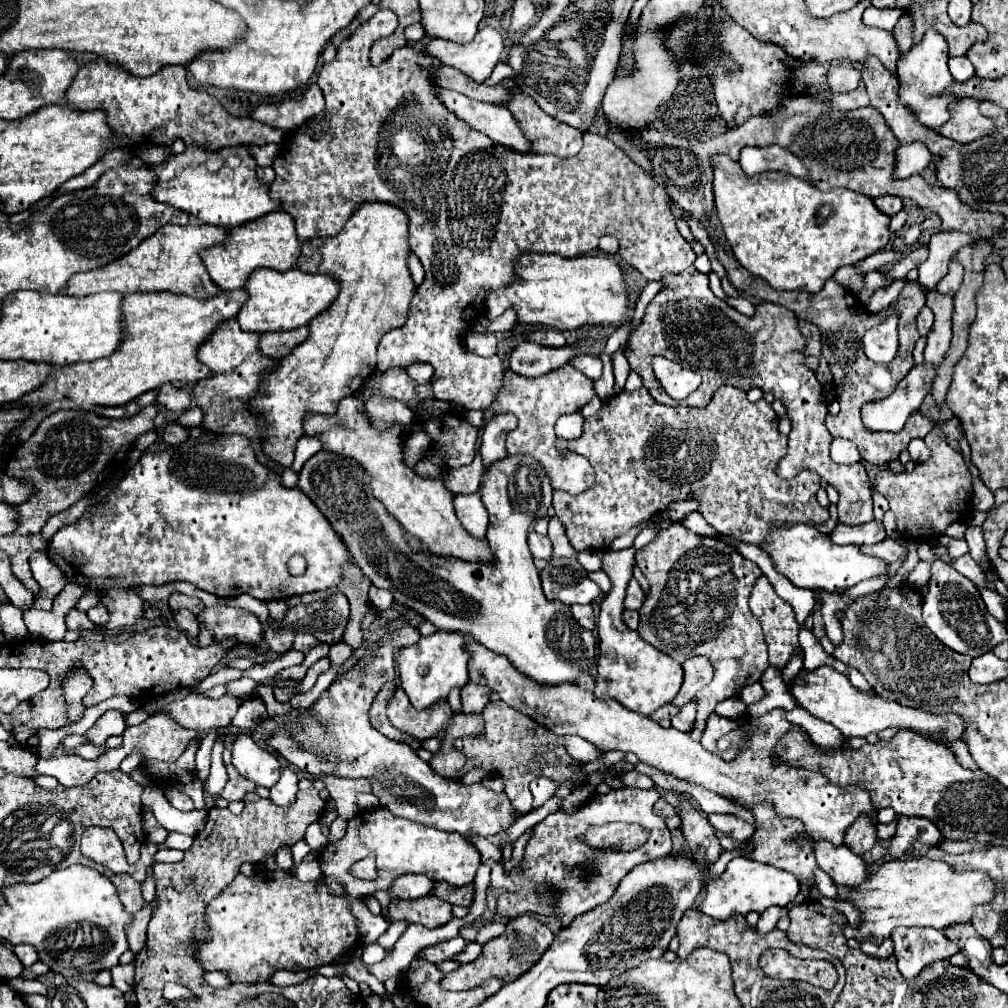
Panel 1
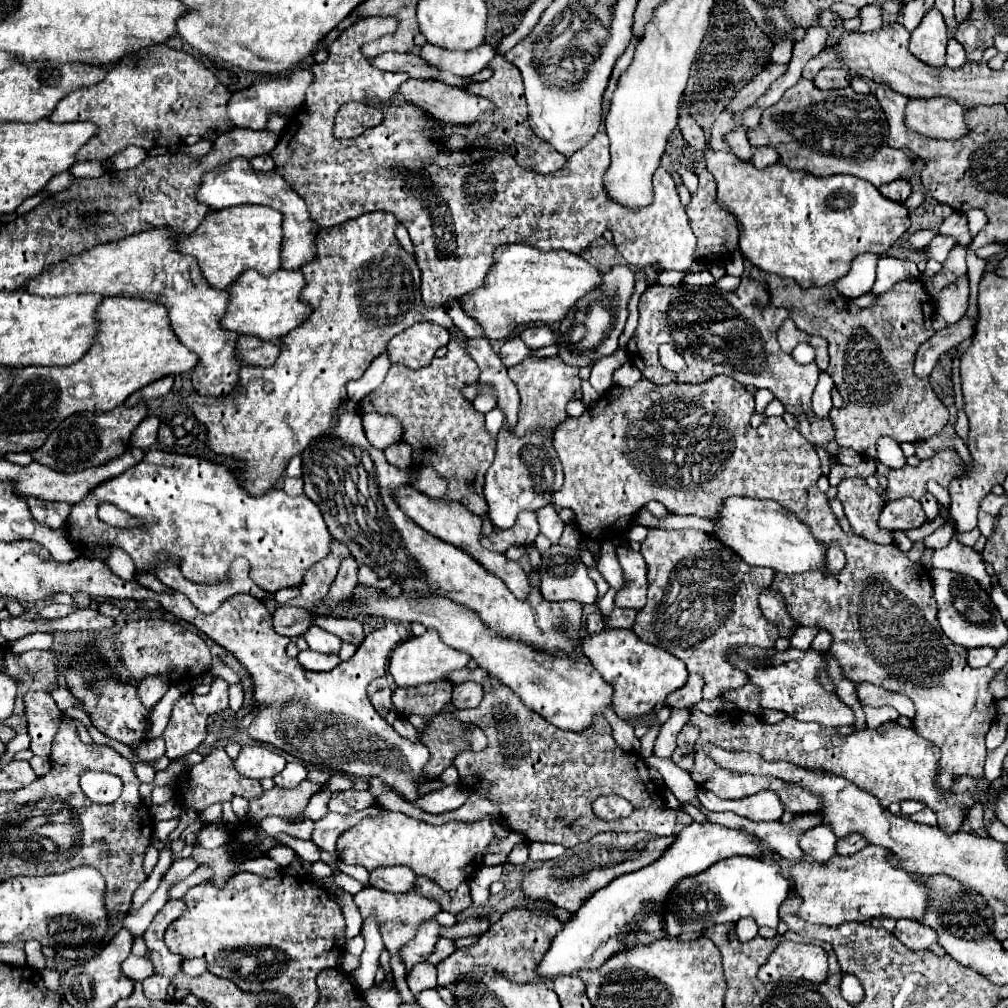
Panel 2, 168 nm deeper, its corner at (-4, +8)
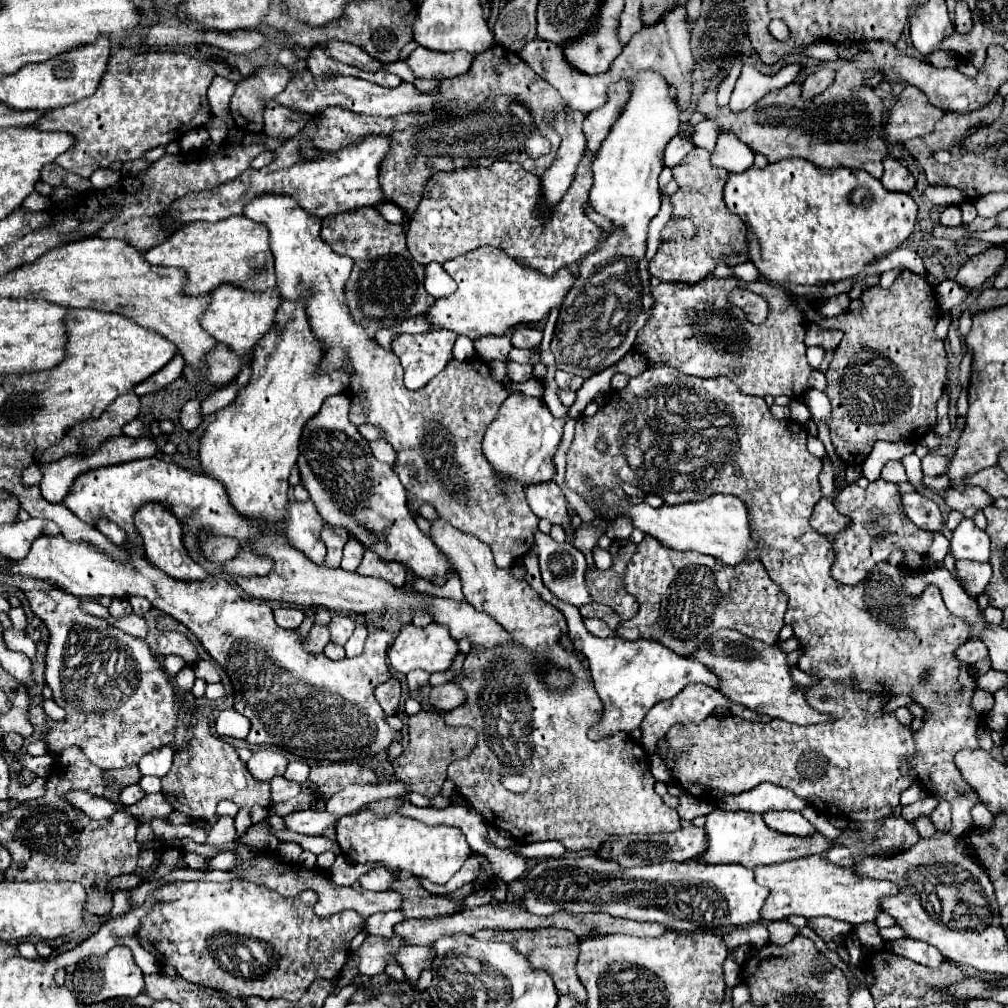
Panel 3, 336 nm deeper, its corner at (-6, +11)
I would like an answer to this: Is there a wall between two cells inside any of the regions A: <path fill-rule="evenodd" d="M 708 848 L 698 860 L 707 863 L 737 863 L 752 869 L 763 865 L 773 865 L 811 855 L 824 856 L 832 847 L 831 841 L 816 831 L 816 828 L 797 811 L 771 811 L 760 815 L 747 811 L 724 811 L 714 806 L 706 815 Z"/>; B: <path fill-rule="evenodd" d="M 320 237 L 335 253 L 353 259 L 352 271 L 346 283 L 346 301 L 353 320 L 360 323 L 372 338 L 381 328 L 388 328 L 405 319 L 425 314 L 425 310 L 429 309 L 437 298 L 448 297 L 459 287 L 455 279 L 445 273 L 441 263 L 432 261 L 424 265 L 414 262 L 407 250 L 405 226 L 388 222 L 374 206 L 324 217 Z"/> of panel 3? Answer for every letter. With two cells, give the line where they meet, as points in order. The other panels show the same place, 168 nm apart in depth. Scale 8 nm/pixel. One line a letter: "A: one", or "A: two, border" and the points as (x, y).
A: two, border (762, 815), (762, 820), (769, 827), (779, 832), (797, 836), (806, 836), (816, 832)
B: two, border (424, 265), (422, 286), (435, 299)

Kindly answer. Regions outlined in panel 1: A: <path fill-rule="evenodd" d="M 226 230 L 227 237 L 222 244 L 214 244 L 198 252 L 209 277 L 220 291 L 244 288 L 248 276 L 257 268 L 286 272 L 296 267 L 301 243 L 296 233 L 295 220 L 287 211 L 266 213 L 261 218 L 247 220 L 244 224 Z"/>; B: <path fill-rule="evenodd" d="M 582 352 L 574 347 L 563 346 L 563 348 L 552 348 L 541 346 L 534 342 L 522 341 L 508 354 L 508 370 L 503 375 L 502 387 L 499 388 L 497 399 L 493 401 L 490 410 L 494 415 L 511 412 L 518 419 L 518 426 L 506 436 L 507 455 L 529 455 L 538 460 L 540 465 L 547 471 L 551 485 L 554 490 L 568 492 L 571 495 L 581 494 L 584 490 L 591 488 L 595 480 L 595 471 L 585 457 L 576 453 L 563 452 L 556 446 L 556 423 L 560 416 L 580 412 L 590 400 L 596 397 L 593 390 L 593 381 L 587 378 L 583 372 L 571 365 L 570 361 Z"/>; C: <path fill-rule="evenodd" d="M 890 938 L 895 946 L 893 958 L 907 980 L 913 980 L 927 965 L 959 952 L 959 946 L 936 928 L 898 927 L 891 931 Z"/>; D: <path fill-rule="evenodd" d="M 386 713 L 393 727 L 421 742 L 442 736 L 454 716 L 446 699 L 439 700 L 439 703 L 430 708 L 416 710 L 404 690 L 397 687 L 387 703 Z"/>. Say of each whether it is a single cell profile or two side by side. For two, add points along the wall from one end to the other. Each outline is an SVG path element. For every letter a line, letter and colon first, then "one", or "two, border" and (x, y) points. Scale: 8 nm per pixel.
A: one
B: two, border (569, 363), (565, 363), (536, 377), (527, 377), (510, 368), (508, 369)
C: one
D: one

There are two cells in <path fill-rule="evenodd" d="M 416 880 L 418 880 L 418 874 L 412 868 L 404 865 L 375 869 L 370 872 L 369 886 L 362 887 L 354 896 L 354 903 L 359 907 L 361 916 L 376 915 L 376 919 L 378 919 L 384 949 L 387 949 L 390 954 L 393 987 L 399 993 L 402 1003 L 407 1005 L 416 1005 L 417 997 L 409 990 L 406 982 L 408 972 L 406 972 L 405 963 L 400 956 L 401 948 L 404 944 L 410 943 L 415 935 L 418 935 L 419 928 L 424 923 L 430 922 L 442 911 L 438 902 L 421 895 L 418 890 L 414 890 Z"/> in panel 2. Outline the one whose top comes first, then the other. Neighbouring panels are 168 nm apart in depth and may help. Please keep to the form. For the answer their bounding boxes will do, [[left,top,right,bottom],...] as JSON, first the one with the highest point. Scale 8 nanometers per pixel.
[[369,865,418,893],[354,886,442,1005]]

